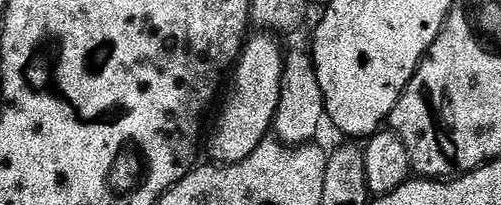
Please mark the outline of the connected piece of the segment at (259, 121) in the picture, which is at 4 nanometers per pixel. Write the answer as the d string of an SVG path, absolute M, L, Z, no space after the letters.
M258 33L258 36L247 38L246 45L239 55L236 66L232 71L234 84L230 87L230 96L222 107L222 116L214 127L214 136L210 139L210 155L215 164L229 165L244 161L260 145L263 139L271 134L274 114L280 105L280 89L282 88L282 69L284 64L284 50L277 43L275 36L270 33Z

